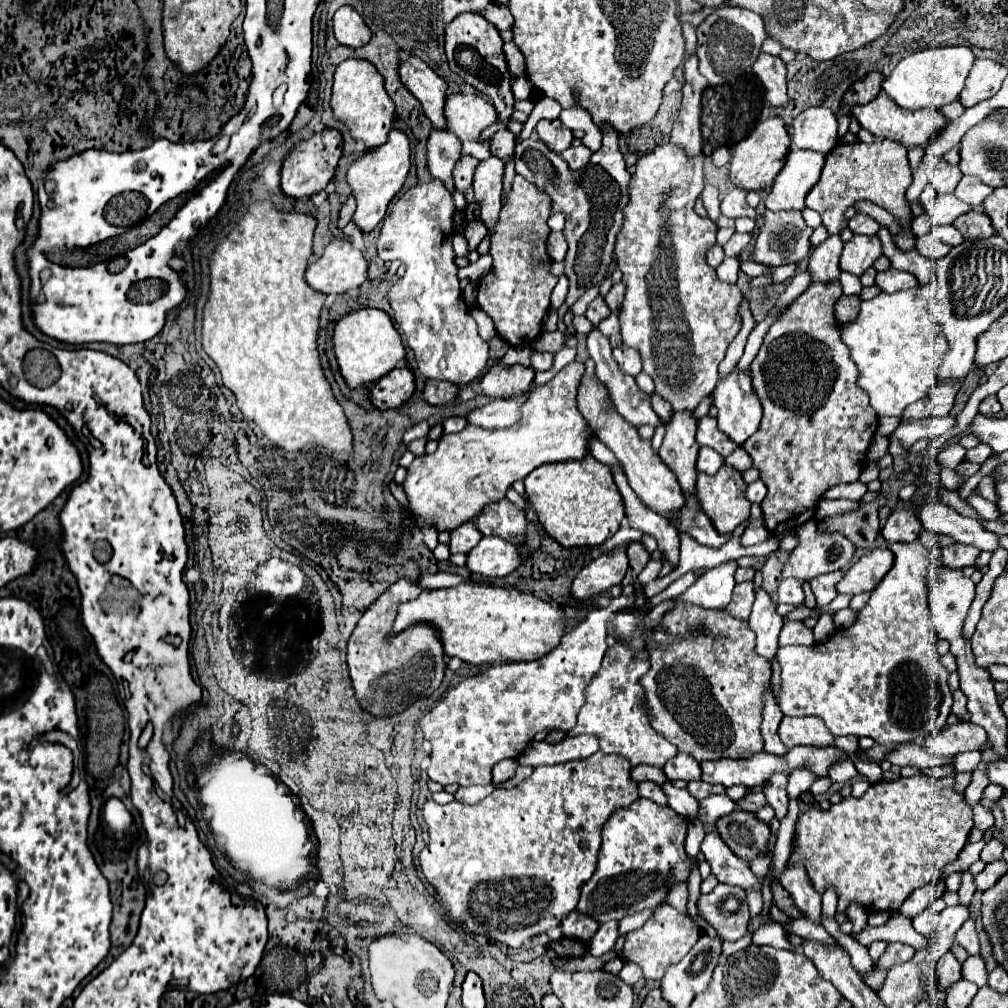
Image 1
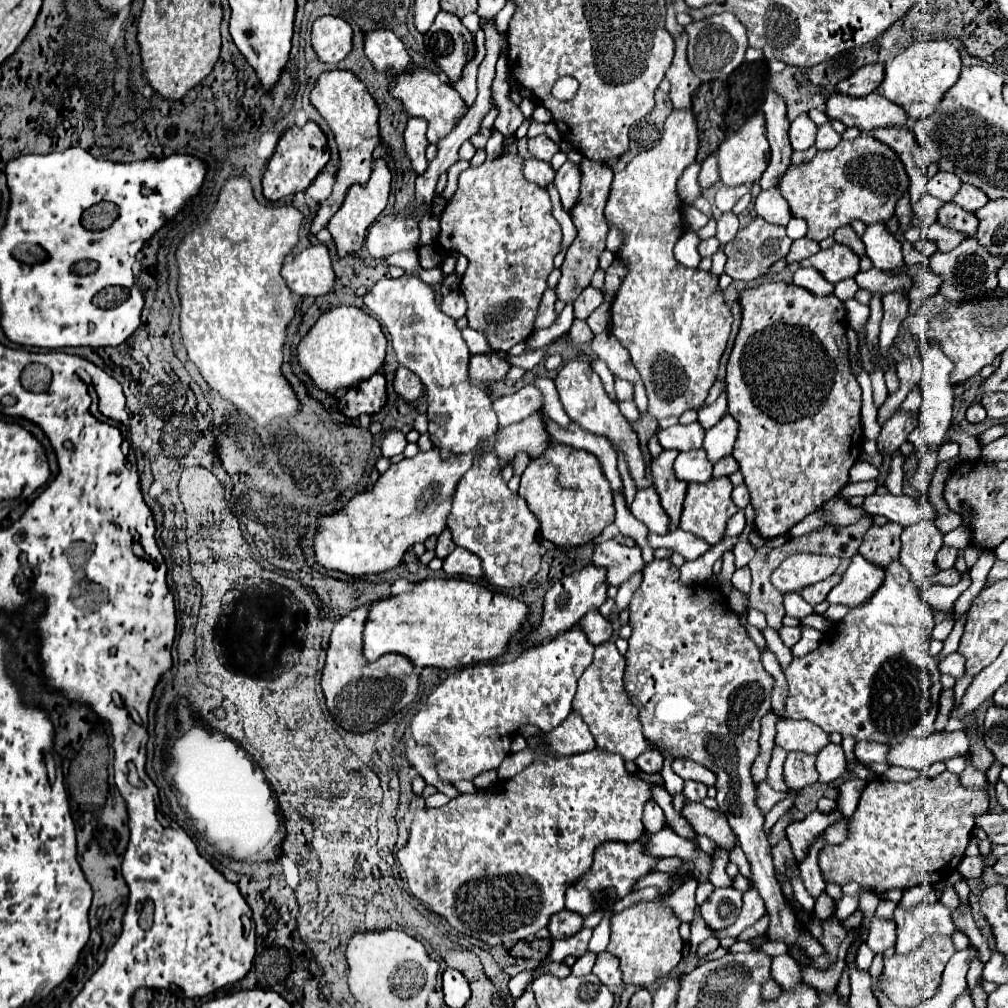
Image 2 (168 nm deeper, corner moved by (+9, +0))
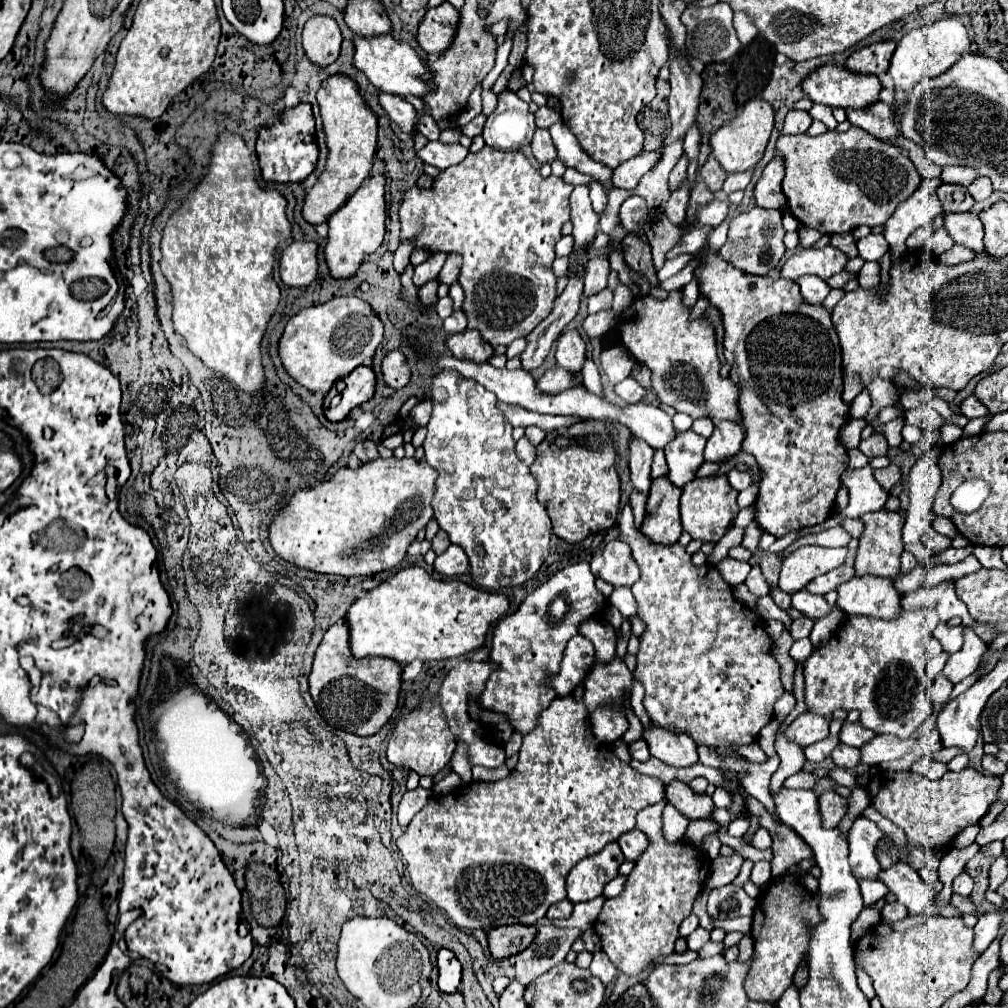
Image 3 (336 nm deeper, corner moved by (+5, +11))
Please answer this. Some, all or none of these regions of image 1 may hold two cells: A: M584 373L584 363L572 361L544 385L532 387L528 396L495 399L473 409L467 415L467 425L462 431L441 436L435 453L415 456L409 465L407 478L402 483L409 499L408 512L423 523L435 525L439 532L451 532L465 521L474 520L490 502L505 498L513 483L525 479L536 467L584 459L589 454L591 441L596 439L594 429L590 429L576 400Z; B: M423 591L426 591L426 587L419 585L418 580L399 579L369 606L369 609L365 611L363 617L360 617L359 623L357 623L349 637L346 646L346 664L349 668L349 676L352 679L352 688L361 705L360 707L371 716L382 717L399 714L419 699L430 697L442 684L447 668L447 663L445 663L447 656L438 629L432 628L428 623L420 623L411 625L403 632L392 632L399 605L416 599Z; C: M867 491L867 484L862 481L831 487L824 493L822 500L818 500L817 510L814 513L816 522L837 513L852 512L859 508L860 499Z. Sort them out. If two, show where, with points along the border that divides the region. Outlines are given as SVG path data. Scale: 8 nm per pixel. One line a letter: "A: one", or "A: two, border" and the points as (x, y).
A: two, border (526, 396), (519, 407), (519, 418), (504, 428), (487, 429), (474, 424), (467, 424)
B: one
C: two, border (822, 500), (849, 498), (858, 502)

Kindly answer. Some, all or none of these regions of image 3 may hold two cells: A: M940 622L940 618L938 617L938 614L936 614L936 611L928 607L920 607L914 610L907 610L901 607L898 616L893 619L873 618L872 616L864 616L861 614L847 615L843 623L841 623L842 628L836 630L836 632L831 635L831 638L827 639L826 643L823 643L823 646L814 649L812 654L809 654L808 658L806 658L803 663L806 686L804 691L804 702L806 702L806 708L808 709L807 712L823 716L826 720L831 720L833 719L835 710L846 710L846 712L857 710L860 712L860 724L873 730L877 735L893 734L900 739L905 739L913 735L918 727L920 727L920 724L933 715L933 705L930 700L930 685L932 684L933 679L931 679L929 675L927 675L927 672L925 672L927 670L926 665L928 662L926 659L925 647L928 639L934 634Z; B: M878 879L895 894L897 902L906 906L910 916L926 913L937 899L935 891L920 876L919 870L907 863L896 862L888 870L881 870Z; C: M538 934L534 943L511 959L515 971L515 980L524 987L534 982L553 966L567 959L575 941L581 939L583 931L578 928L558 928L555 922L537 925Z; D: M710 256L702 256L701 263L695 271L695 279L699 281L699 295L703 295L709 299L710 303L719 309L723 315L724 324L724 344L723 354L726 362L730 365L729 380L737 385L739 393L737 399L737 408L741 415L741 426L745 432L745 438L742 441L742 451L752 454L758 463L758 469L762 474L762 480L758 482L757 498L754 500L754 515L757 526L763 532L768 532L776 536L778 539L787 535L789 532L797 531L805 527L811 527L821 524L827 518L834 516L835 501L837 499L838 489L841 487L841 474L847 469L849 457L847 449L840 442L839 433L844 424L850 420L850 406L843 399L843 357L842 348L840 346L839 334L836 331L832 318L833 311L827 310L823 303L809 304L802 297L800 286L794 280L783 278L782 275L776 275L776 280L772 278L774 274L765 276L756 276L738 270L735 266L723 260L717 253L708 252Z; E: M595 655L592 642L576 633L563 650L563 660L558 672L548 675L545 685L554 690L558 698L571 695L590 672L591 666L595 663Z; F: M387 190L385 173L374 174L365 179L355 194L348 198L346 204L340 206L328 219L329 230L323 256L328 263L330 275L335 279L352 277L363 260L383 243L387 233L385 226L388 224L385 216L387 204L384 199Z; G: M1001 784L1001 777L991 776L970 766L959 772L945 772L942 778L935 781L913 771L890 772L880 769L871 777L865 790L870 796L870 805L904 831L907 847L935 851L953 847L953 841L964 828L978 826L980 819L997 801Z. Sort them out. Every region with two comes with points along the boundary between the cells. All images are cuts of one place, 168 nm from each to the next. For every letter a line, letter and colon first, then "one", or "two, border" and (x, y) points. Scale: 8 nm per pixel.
A: one
B: one
C: one
D: one
E: one
F: one
G: one

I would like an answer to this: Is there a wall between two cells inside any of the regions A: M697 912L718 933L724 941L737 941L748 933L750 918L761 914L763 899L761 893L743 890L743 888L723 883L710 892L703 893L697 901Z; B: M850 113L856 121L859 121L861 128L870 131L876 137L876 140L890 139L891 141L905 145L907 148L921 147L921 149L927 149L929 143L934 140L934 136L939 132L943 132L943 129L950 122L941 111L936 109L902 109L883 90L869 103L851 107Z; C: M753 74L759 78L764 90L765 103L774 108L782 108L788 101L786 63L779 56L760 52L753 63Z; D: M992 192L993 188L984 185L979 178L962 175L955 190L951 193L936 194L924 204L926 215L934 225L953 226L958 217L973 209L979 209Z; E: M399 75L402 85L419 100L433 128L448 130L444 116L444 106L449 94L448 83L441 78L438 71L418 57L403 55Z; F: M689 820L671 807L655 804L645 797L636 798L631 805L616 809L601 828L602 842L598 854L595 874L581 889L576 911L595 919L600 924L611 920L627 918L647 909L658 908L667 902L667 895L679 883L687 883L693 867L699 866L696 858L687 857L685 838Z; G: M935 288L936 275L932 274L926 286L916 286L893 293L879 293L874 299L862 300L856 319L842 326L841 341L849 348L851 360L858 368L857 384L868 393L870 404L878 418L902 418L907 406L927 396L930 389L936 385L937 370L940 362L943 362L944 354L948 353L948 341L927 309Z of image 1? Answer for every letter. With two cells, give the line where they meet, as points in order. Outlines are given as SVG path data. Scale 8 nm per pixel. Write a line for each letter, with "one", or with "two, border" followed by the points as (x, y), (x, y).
A: two, border (746, 890), (745, 894), (750, 917)
B: one
C: one
D: two, border (951, 192), (962, 200), (973, 208)
E: one
F: one
G: one

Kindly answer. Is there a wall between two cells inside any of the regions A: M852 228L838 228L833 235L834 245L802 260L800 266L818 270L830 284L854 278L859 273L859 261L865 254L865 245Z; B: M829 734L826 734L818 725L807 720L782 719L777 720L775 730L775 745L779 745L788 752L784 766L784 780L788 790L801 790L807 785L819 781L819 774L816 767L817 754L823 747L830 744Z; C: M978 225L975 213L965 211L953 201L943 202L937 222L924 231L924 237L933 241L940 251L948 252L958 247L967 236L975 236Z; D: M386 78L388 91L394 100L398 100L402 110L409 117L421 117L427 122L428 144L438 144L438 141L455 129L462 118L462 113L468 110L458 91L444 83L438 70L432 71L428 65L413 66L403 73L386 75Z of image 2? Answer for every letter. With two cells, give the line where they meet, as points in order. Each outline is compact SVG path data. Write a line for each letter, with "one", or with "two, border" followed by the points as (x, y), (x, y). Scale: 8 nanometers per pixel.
A: two, border (835, 242), (845, 244), (859, 258)
B: two, border (788, 752), (797, 750), (816, 755)
C: two, border (937, 222), (946, 227), (964, 232), (967, 235)
D: one

